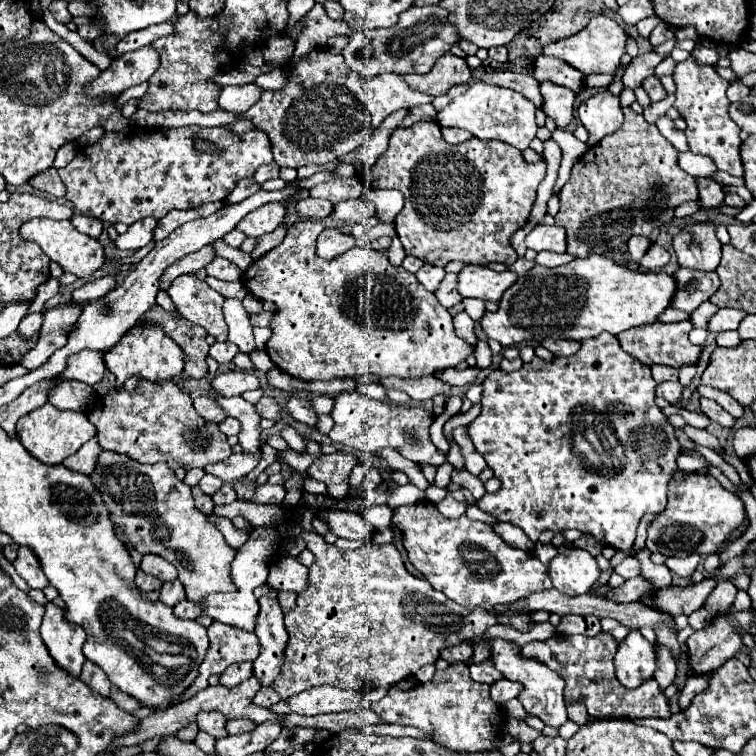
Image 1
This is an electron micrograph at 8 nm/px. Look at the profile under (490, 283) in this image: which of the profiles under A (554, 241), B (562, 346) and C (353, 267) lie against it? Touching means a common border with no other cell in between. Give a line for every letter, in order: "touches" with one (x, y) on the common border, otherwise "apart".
A: apart
B: apart
C: apart

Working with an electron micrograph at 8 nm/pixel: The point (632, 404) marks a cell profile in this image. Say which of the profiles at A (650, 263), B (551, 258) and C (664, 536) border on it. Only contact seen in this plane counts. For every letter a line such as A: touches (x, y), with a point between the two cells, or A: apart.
A: apart
B: apart
C: touches (666, 493)

